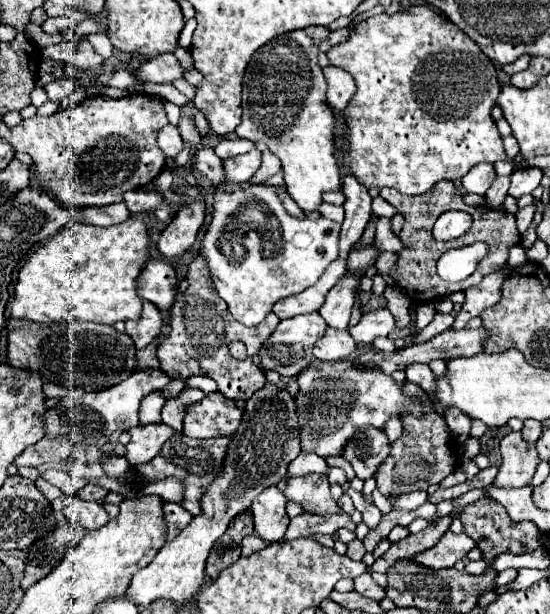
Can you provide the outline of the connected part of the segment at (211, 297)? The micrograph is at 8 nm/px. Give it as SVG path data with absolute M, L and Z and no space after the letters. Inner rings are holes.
M202 258L192 260L188 266L188 288L180 294L176 294L174 306L170 310L170 334L164 338L164 342L158 346L158 360L160 360L160 370L170 378L170 380L186 380L190 376L200 374L212 378L218 384L218 392L224 394L230 400L248 400L260 386L266 384L264 372L254 366L252 356L258 354L260 346L268 336L276 330L278 326L278 316L268 314L264 322L256 328L246 328L240 326L232 314L228 314L226 302L216 294L212 280L208 276L208 264L204 264ZM230 342L242 342L248 348L248 358L246 360L234 360L228 352Z

